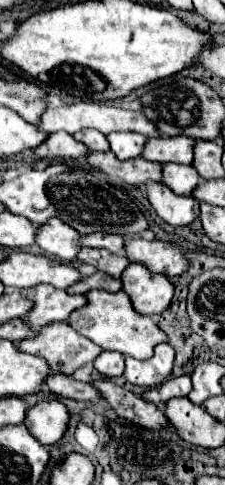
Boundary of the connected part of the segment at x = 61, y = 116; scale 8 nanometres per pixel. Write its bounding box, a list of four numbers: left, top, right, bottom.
[38,101,160,137]

